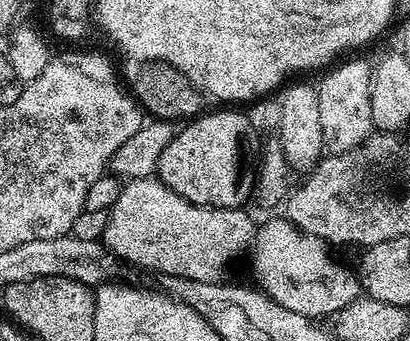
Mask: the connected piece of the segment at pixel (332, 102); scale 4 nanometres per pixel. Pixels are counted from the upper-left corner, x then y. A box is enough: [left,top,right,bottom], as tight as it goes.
[316,61,375,153]

